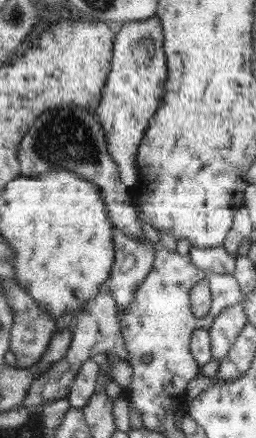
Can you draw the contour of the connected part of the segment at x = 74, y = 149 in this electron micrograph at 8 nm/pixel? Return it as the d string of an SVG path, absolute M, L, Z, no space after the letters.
M77 107L47 108L26 133L19 146L18 156L21 165L20 175L25 178L37 178L45 172L67 170L84 180L97 184L105 199L107 215L113 228L125 231L129 235L144 235L133 204L131 189L120 181L120 171L114 164L108 151L105 132L95 113Z

